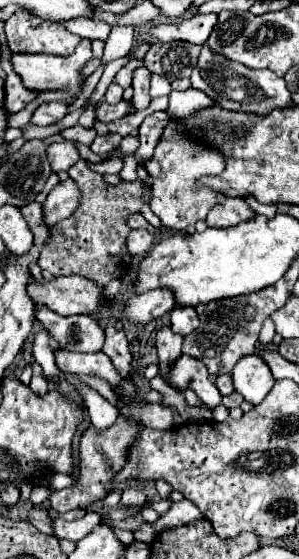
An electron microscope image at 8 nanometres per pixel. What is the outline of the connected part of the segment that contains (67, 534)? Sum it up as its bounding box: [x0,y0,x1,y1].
[53,511,101,541]

